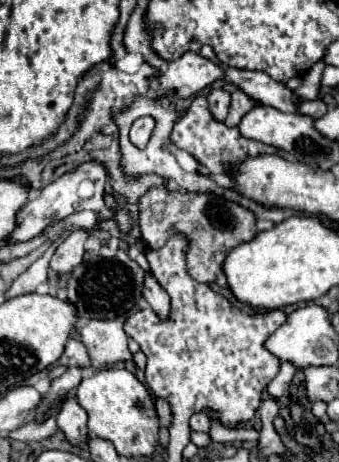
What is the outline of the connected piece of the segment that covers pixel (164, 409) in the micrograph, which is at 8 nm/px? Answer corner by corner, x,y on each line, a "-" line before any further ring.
155,399
155,407
157,407
157,413
159,413
159,421
163,427
169,427
171,425
171,407
165,399

